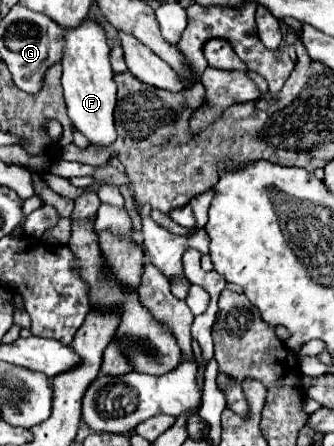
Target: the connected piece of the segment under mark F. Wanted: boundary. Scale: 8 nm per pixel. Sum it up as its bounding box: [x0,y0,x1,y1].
[63,20,117,148]

